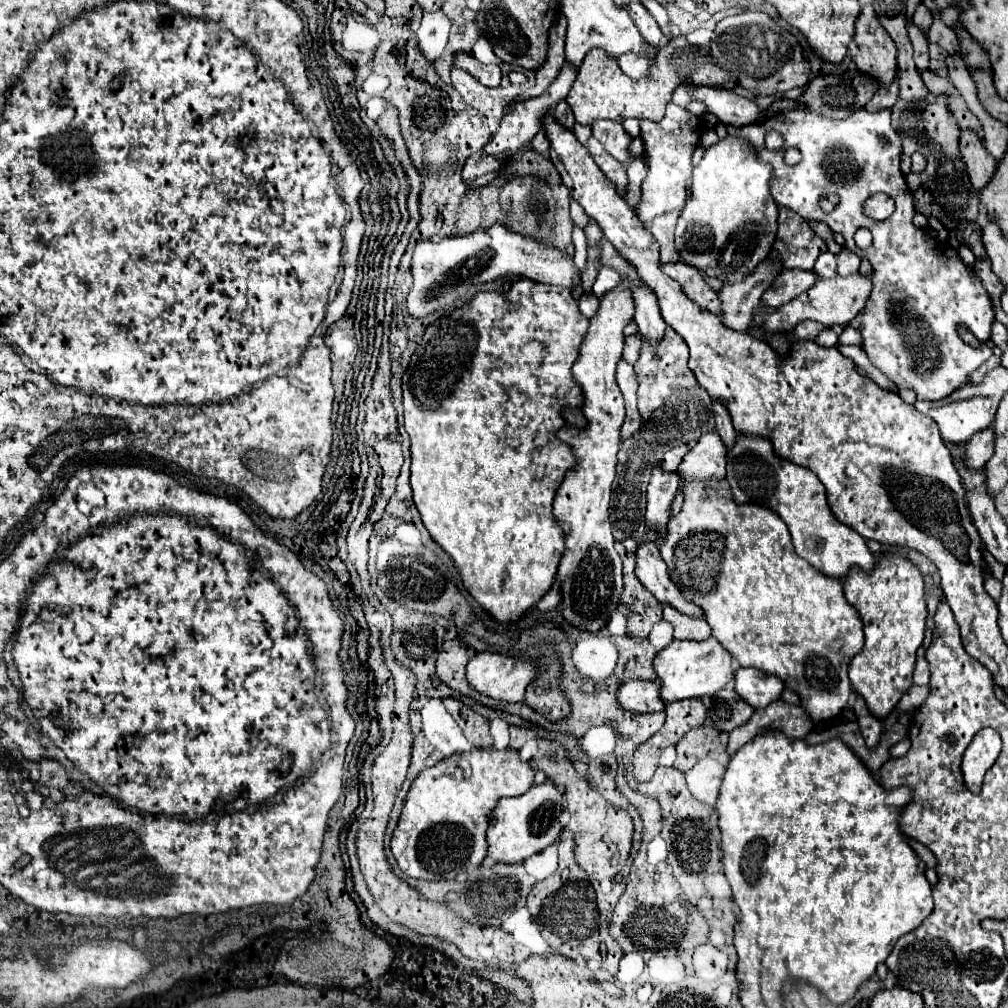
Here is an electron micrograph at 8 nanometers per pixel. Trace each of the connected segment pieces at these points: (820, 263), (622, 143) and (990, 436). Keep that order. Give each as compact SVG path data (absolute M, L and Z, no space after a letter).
M830 251L822 253L822 255L818 257L816 265L814 265L814 271L818 273L820 279L830 279L830 277L834 277L834 275L836 275L836 255L830 253Z
M598 119L592 123L594 137L604 145L604 149L618 159L620 163L626 163L630 159L630 145L632 137L626 133L620 121L610 121L610 119Z
M990 425L990 429L982 429L978 431L968 443L966 443L966 465L970 469L980 469L986 465L986 461L992 457L994 453L994 441L996 441L996 433L994 427Z

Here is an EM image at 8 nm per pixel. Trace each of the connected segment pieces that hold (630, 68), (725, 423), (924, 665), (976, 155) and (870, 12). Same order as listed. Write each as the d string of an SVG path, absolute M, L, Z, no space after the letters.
M624 53L624 55L620 55L620 57L618 57L618 65L620 65L620 69L622 69L628 77L632 77L632 79L644 77L644 73L648 73L648 61L642 59L642 57L636 57L634 53Z
M714 401L714 417L716 417L716 433L722 437L724 445L728 445L728 449L736 443L736 429L732 425L732 417L728 413L728 409L724 405L720 405L720 401Z
M920 653L916 661L916 669L914 669L914 683L928 685L928 677L930 677L930 667L928 667L928 661L924 659L924 653Z
M972 129L962 131L960 151L962 151L964 163L966 163L968 177L970 177L972 185L980 191L992 179L992 175L998 167L998 161L986 151L984 141Z
M866 5L856 21L854 43L858 53L856 65L864 73L872 73L880 83L892 83L898 71L896 45L880 25L872 5Z

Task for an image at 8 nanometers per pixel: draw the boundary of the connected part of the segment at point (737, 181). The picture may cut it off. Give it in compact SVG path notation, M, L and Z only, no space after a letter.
M728 135L724 139L720 139L718 143L714 143L712 147L708 147L704 151L704 157L702 161L694 167L694 173L692 173L692 185L690 185L690 195L688 195L688 201L686 201L686 207L684 211L680 213L680 219L678 219L678 225L676 225L676 245L682 249L684 253L684 261L690 263L690 265L698 265L702 271L706 271L708 275L714 275L718 277L722 283L736 283L736 281L742 281L746 277L746 273L750 273L760 261L764 261L772 249L772 243L776 241L776 231L778 231L778 203L774 201L774 197L770 195L770 181L774 179L774 169L772 165L764 163L758 159L752 143L744 137L734 137L734 135Z

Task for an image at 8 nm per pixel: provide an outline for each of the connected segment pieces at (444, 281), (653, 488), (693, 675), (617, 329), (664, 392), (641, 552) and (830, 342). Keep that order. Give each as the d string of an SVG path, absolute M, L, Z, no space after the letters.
M492 225L492 229L476 231L462 237L446 237L440 241L420 241L414 247L412 257L414 287L408 293L408 313L416 319L430 315L436 309L456 301L470 289L470 285L486 283L504 275L530 277L538 283L562 285L574 289L582 283L580 271L576 269L572 255L558 247L542 245L518 233L506 231L502 225Z
M658 461L652 469L652 479L648 485L648 507L646 507L646 523L650 525L666 525L670 503L678 491L680 475L676 471L668 473L662 469L662 461Z
M708 637L704 641L674 641L656 655L654 669L658 671L660 693L664 703L692 697L712 697L718 689L726 687L734 679L732 655L714 637Z
M618 283L614 289L602 295L600 309L590 317L588 333L572 367L574 379L584 391L582 411L588 419L588 427L566 427L558 433L558 439L572 447L578 461L578 467L568 473L554 499L556 519L570 523L572 527L572 533L566 537L566 551L558 567L562 587L562 615L568 623L586 631L600 631L608 623L612 609L622 595L622 561L612 537L608 507L618 463L620 427L624 423L624 399L616 385L614 373L616 363L622 359L622 329L634 321L634 305L636 303L632 299L632 291L626 283Z
M672 329L666 331L664 339L660 341L660 345L656 349L652 349L646 339L642 337L644 345L642 345L642 363L634 365L636 377L638 377L638 411L642 415L644 421L648 421L650 413L654 409L658 409L666 397L670 397L674 391L682 389L682 387L694 387L698 385L694 373L688 369L688 345L686 341Z
M640 543L636 551L636 577L650 593L654 593L660 603L668 603L688 617L704 617L704 611L698 605L686 601L680 589L672 583L656 543Z
M829 327L824 328L815 339L818 345L833 347L838 342L838 335Z

